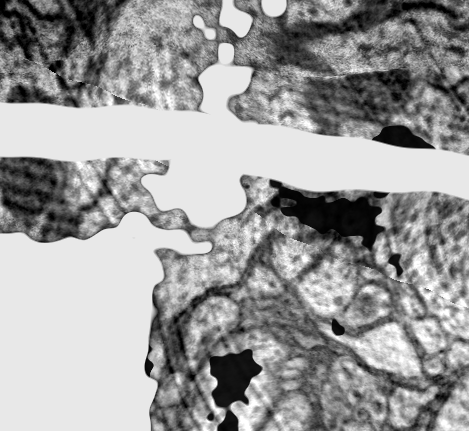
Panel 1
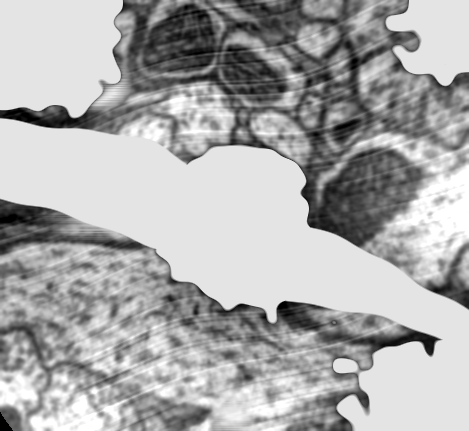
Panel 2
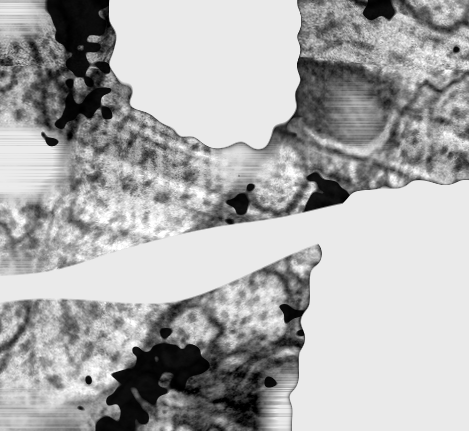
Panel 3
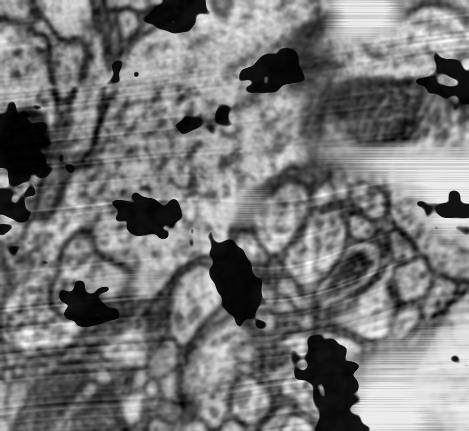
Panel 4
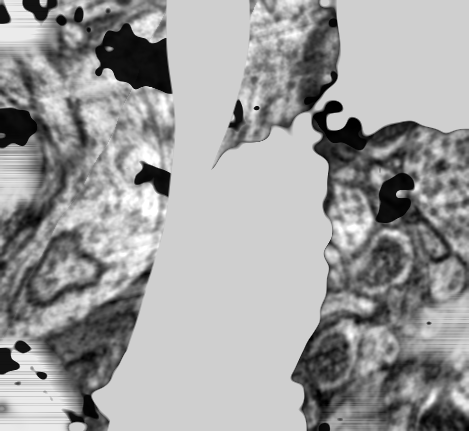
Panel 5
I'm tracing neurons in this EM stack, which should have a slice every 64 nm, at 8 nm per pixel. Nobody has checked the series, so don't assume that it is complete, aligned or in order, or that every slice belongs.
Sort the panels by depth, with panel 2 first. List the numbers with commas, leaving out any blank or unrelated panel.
2, 3, 5, 4, 1

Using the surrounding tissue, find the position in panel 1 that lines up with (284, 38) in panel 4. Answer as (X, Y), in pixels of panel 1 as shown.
(255, 35)

